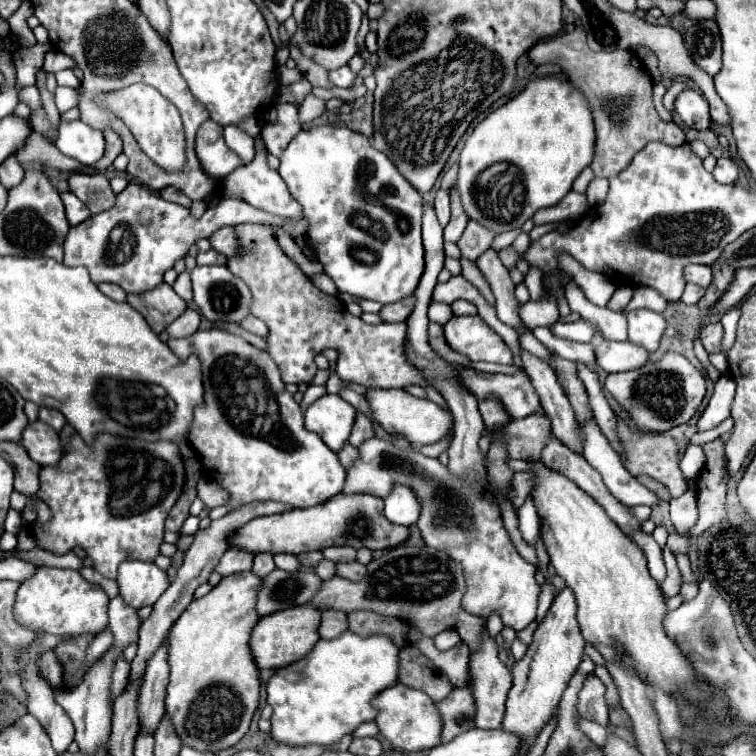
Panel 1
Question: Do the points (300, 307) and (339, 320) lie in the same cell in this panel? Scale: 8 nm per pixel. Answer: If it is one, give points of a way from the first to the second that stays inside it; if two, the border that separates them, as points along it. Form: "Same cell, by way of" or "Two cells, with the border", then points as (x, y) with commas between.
Same cell, by way of (320, 316)

